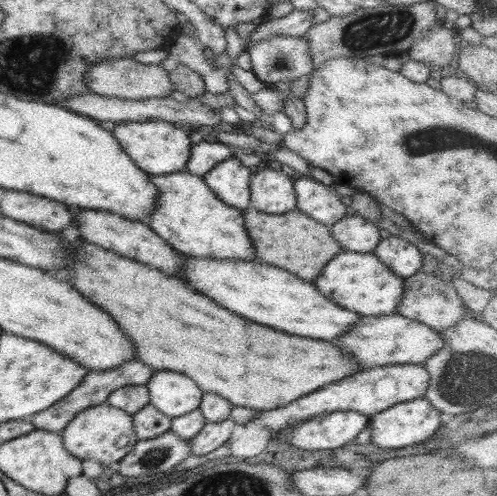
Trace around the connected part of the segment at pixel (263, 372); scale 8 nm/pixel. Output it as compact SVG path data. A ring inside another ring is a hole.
M84 239L82 243L72 266L58 270L57 275L72 283L72 287L78 289L84 297L88 297L94 305L118 321L118 325L136 342L140 356L138 360L157 371L168 370L188 375L205 393L218 394L233 405L267 411L366 369L354 357L344 355L333 341L292 335L250 321L218 305L210 297L190 289L182 278L167 275L132 258L99 248Z

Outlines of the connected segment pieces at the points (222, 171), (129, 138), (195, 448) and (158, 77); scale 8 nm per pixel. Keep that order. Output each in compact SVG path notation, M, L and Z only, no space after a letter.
M232 156L213 166L203 179L218 199L244 210L250 207L250 169Z
M122 121L113 124L110 131L124 152L144 172L167 175L185 170L192 148L188 128L164 121Z
M224 420L207 422L200 432L190 439L191 456L204 456L219 448L230 438L235 422Z
M106 57L106 59L100 59L88 67L88 71L84 73L84 84L93 93L105 97L140 101L169 95L172 90L172 82L170 82L168 72L169 68L164 64L144 64L132 57Z

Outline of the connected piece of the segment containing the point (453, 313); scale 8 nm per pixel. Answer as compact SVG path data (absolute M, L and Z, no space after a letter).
M422 271L404 279L404 296L402 296L402 302L394 313L400 313L408 319L430 325L438 331L444 327L454 326L462 318L475 317L464 306L464 301L461 300L452 283L438 277L438 275L430 275Z

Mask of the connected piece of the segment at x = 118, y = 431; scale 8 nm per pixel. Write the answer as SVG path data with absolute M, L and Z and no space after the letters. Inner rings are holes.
M108 403L81 410L60 433L65 450L70 452L70 455L82 461L94 460L110 467L114 467L124 456L127 456L138 443L132 415ZM122 436L128 436L126 444L118 444Z

